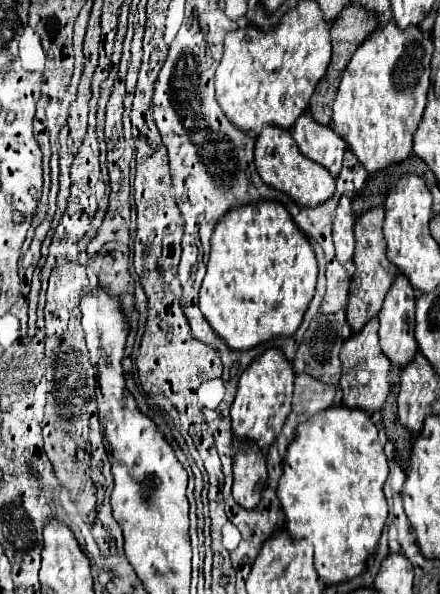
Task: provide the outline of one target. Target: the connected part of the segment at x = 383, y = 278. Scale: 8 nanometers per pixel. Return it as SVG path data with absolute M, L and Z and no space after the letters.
M370 208L356 220L356 226L354 226L356 250L354 250L352 262L354 262L356 270L350 280L350 292L348 292L348 304L346 304L346 320L354 332L362 330L362 326L380 312L382 300L384 300L392 280L398 274L398 268L392 266L392 262L386 258L386 240L382 236L382 222L384 222L384 210Z

